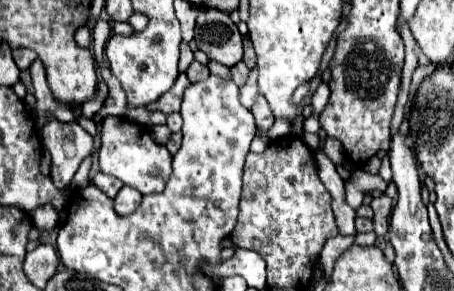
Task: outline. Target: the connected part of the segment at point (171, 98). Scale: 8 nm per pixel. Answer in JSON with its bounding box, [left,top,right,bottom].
[146,72,190,114]

